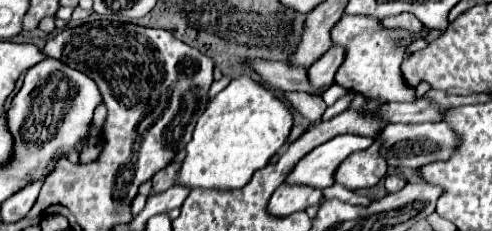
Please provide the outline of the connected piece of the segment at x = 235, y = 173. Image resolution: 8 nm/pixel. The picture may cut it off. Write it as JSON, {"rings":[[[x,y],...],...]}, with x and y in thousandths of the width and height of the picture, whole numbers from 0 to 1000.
{"rings":[[[506,329],[478,338],[445,398],[400,519],[380,675],[372,693],[360,797],[380,814],[441,814],[474,823],[498,805],[510,762],[530,736],[551,675],[583,615],[596,545],[596,494],[583,442],[510,346]]]}

